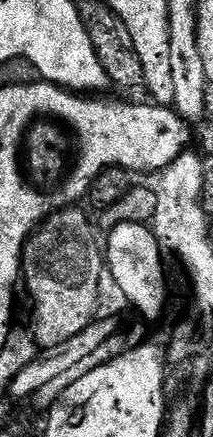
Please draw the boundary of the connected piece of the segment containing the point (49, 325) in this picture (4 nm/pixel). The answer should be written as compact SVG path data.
M80 206L66 207L49 216L28 239L21 253L20 274L23 287L29 290L29 323L27 330L37 342L38 348L48 349L71 341L75 333L83 333L89 323L94 322L97 311L97 298L101 295L101 271L103 275L103 247L97 244L98 232L95 223L81 212Z

